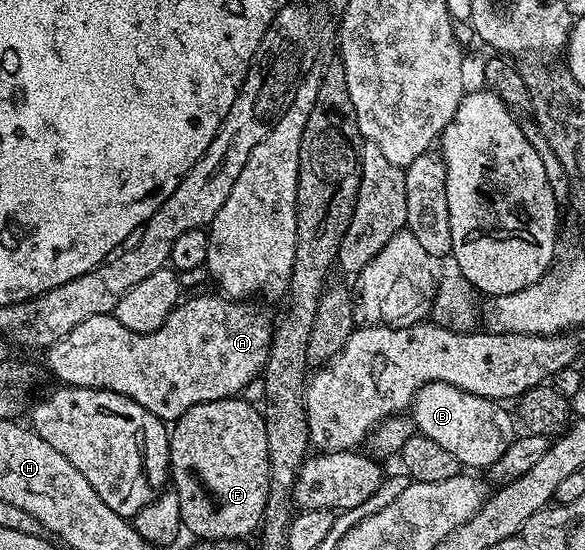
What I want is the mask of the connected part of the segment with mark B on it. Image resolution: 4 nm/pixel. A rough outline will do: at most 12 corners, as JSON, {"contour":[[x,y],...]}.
{"contour":[[426,383],[410,416],[459,465],[484,470],[516,439],[499,401]]}

